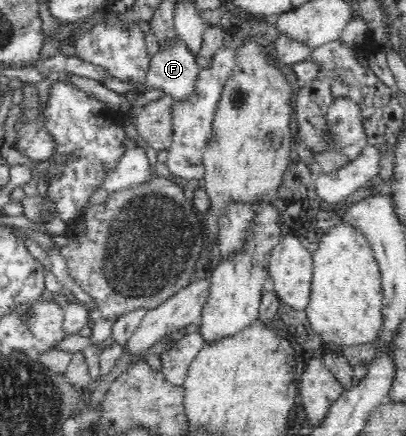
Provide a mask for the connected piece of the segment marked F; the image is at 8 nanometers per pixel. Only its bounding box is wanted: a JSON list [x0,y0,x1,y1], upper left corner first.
[147,35,199,101]

